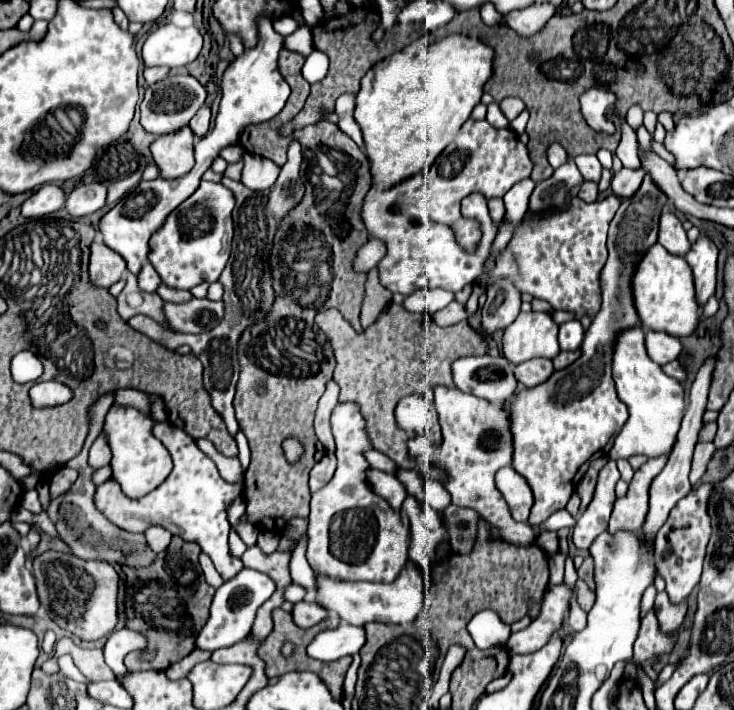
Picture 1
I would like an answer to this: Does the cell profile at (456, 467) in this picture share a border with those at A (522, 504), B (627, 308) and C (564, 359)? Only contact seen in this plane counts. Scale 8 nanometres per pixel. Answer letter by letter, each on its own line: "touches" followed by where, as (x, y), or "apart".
A: touches (503, 497)
B: touches (510, 432)
C: apart

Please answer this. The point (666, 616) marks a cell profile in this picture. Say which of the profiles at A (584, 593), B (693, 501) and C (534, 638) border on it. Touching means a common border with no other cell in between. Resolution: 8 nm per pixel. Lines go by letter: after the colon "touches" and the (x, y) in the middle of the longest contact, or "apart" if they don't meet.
A: apart
B: touches (672, 601)
C: apart

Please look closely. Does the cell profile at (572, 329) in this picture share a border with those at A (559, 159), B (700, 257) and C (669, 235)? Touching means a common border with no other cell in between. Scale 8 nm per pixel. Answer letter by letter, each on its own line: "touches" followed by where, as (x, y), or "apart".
A: apart
B: apart
C: apart

